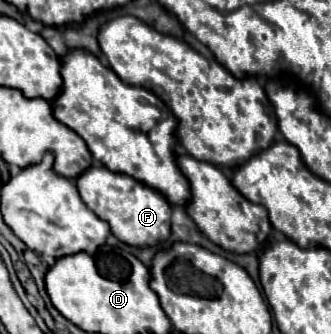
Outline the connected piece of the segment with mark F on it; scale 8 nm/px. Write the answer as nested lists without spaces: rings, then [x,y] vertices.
[[[90,167],[86,173],[82,173],[76,179],[78,193],[82,201],[104,221],[108,221],[112,235],[118,237],[118,241],[130,245],[130,247],[154,247],[170,237],[170,203],[160,195],[158,191],[146,187],[144,183],[112,173],[106,167]]]

